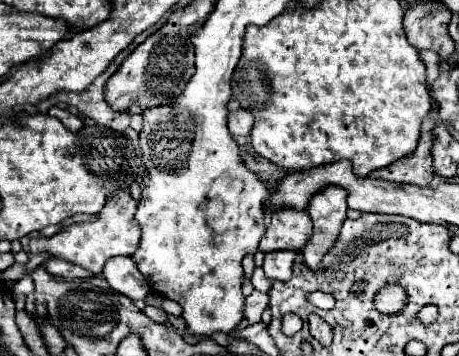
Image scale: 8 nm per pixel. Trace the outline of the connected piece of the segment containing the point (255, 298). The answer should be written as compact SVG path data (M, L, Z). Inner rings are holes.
M253 291L247 299L245 299L245 319L247 323L257 323L261 321L261 313L265 311L265 307L269 305L269 295L267 293L259 293L259 291Z

